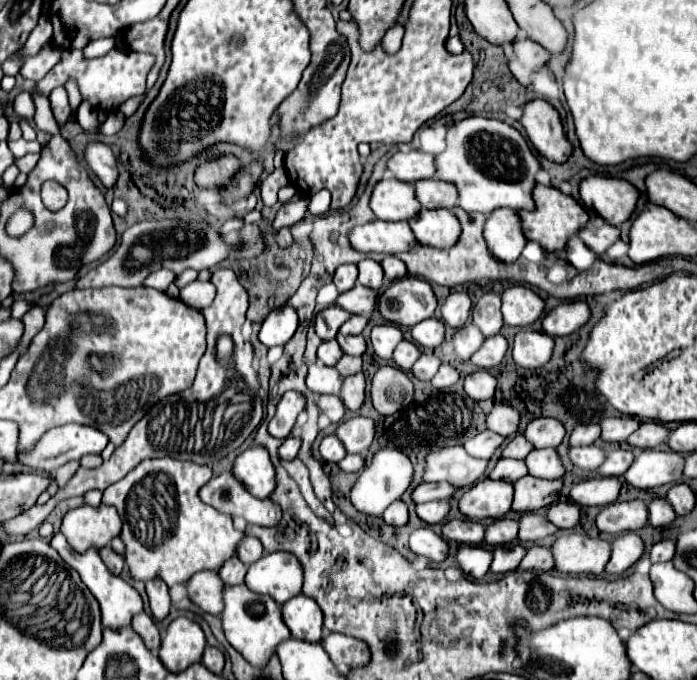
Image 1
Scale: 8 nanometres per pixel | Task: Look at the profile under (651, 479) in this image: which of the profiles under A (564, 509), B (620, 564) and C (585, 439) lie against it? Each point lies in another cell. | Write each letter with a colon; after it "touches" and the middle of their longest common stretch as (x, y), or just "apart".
A: apart
B: apart
C: apart

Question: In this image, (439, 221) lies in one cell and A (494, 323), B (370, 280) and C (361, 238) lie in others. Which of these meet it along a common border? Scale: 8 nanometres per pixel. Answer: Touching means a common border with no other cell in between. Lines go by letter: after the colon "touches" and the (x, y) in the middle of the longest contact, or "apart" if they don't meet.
A: apart
B: apart
C: touches (413, 233)

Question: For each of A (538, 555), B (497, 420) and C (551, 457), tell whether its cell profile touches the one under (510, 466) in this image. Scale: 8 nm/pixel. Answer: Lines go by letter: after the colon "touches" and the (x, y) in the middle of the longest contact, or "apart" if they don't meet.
A: apart
B: apart
C: touches (526, 467)

